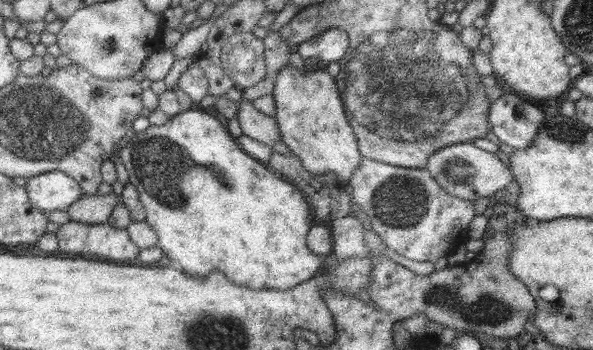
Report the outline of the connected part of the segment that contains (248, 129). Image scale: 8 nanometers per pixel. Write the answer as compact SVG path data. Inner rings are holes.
M243 99L238 104L237 118L244 135L260 141L264 145L272 145L283 141L277 121L269 115L264 115L255 108L252 101Z

